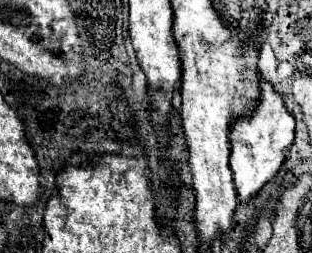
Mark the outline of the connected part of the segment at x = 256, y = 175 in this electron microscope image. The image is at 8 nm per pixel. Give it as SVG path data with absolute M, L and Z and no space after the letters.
M261 76L261 96L257 108L251 112L251 116L235 118L229 128L231 170L241 202L251 200L265 186L265 182L269 182L279 172L285 160L283 152L293 144L293 138L295 138L295 120L289 114L283 96Z

